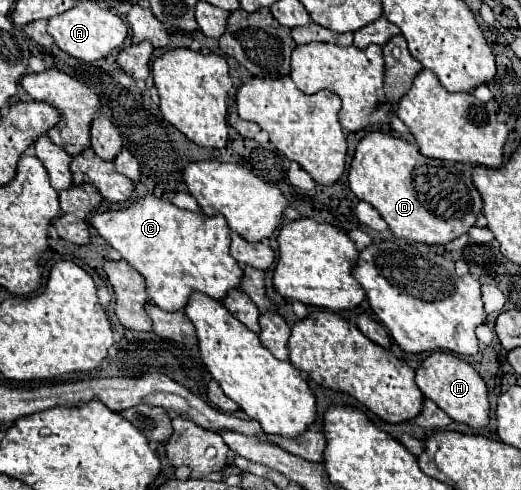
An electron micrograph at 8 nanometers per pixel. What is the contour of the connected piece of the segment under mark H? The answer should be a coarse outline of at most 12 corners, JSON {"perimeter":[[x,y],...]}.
{"perimeter":[[451,352],[417,368],[417,386],[449,418],[489,420],[481,374]]}

